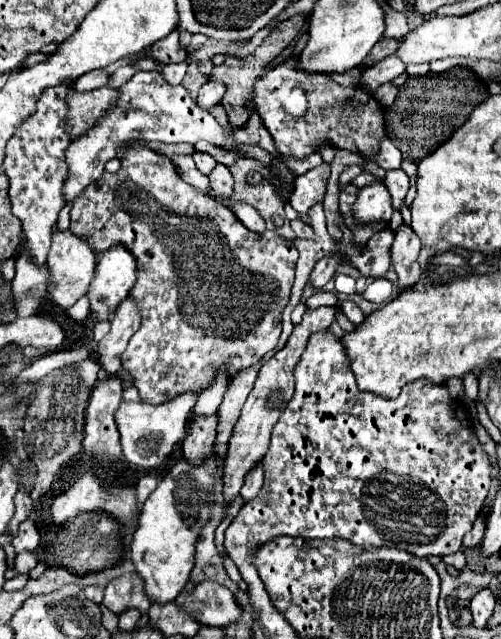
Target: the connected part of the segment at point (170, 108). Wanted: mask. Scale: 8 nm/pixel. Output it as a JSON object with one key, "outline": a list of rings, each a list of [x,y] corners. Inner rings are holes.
{"outline":[[[139,71],[125,85],[119,87],[117,105],[111,107],[103,119],[83,137],[73,141],[65,151],[67,159],[67,179],[63,185],[65,205],[79,197],[79,193],[99,179],[105,161],[117,155],[119,147],[127,139],[145,139],[145,141],[161,141],[161,143],[197,143],[199,139],[209,141],[211,145],[241,153],[243,145],[233,139],[233,133],[223,129],[207,111],[203,111],[191,97],[189,91],[181,85],[173,87],[163,81],[157,71]]]}

